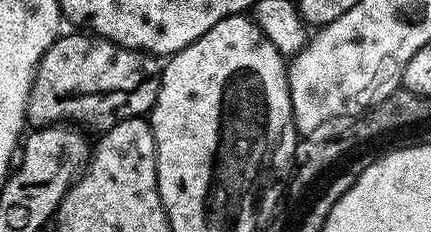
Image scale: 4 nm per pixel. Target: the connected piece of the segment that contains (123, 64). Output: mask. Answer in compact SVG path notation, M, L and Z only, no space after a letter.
M85 31L73 32L77 33L58 36L37 65L25 108L28 124L72 123L86 130L104 131L123 119L152 114L161 86L162 62L142 49L128 49Z

